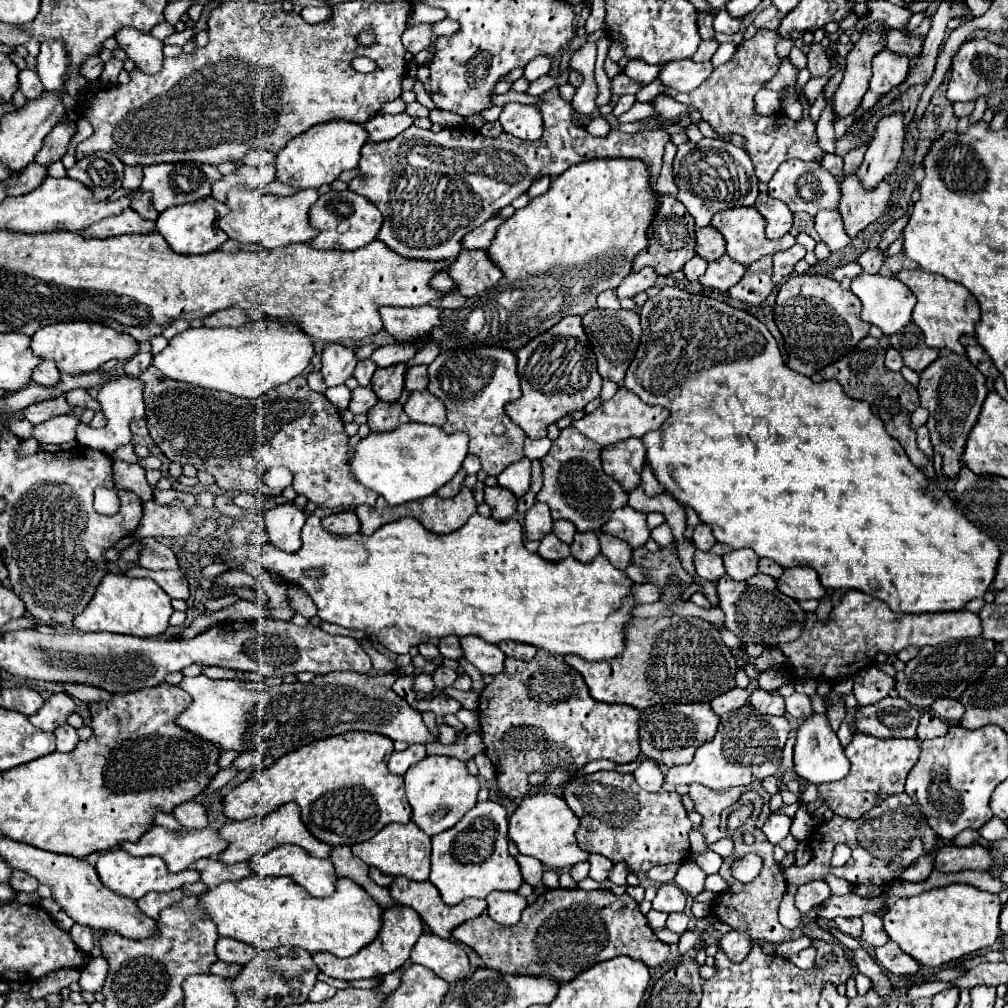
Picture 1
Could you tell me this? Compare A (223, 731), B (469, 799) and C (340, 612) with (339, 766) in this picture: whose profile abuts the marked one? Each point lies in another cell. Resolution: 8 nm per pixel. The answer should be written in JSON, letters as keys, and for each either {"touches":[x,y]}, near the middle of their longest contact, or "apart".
{"A":{"touches":[335,735]},"B":{"touches":[407,799]},"C":"apart"}

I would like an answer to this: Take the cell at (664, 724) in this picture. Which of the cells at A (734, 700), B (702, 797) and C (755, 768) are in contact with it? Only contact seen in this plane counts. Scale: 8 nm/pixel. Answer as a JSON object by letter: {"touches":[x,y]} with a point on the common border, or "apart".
{"A":{"touches":[714,710]},"B":"apart","C":{"touches":[698,747]}}

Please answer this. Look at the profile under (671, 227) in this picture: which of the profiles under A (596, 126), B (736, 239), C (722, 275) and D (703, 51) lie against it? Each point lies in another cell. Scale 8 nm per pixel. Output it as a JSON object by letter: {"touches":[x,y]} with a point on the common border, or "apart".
{"A":"apart","B":"apart","C":"apart","D":"apart"}

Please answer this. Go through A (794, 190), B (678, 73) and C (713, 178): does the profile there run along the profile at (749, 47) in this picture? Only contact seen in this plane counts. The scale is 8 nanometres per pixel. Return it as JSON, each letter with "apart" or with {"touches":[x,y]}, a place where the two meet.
{"A":{"touches":[789,159]},"B":{"touches":[693,89]},"C":{"touches":[752,163]}}

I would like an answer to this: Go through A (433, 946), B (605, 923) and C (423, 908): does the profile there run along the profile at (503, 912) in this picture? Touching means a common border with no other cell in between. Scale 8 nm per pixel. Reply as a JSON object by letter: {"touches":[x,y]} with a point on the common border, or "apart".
{"A":"apart","B":{"touches":[505,925]},"C":{"touches":[486,905]}}

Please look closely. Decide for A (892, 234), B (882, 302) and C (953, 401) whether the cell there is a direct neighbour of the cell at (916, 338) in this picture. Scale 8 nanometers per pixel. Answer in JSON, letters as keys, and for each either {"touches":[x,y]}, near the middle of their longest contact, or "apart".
{"A":"apart","B":{"touches":[900,329]},"C":{"touches":[928,364]}}

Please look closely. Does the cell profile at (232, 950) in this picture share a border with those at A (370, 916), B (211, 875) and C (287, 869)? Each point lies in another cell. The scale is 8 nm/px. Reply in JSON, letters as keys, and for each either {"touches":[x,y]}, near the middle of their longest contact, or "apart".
{"A":{"touches":[240,941]},"B":"apart","C":"apart"}

